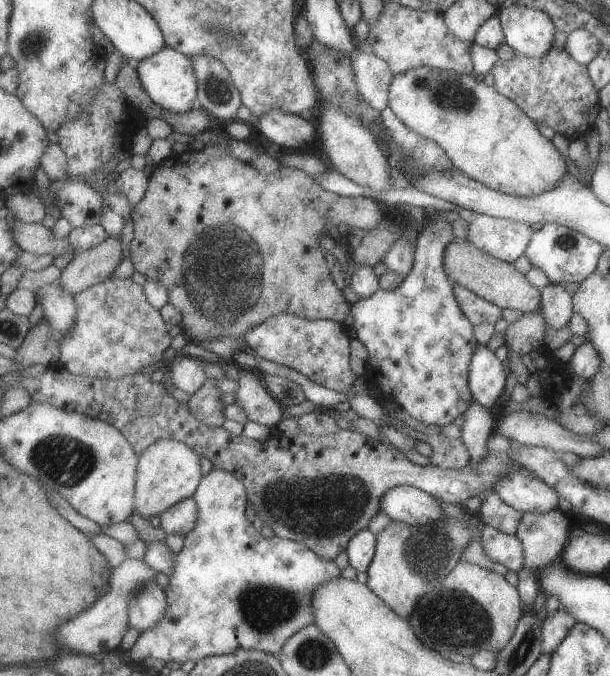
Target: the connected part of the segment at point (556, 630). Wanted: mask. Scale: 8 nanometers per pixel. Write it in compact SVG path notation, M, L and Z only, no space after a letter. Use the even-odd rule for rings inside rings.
M560 608L550 613L542 624L542 653L552 654L576 624L568 610Z

